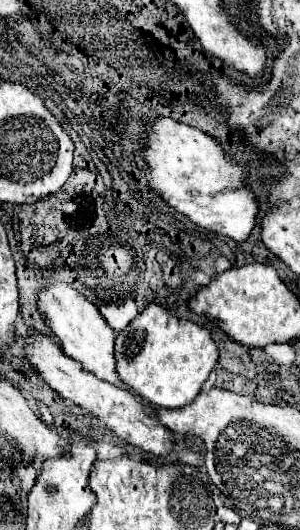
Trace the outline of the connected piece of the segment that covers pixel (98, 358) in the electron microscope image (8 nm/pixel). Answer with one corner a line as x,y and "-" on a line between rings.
55,283
39,293
37,305
47,325
59,337
63,351
71,359
79,361
83,369
91,371
99,379
105,379
129,391
129,387
123,387
123,381
119,379
119,375
115,375
115,331
109,327
109,323
103,319
103,315
91,301
79,295
69,283

